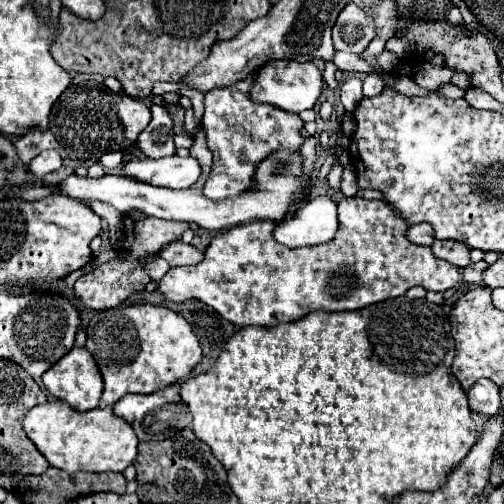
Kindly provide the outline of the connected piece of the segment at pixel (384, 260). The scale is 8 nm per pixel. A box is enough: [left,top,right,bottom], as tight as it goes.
[158,197,460,327]

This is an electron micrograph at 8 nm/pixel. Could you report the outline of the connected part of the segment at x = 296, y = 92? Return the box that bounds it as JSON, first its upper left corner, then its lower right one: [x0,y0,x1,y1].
[250,60,322,113]

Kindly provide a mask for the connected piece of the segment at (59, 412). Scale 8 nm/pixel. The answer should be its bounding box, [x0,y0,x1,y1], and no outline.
[22,401,138,473]

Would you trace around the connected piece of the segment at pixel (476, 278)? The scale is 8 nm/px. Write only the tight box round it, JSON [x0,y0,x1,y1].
[462,261,488,285]

